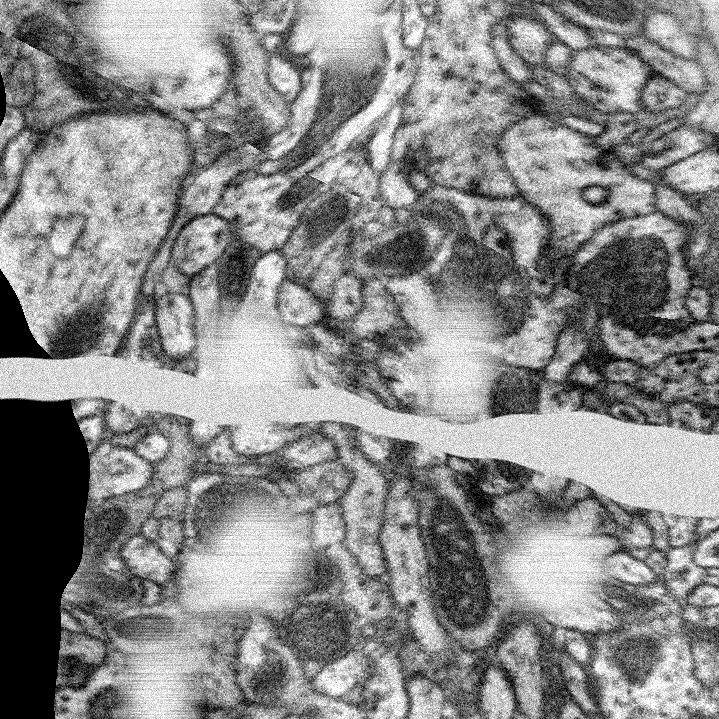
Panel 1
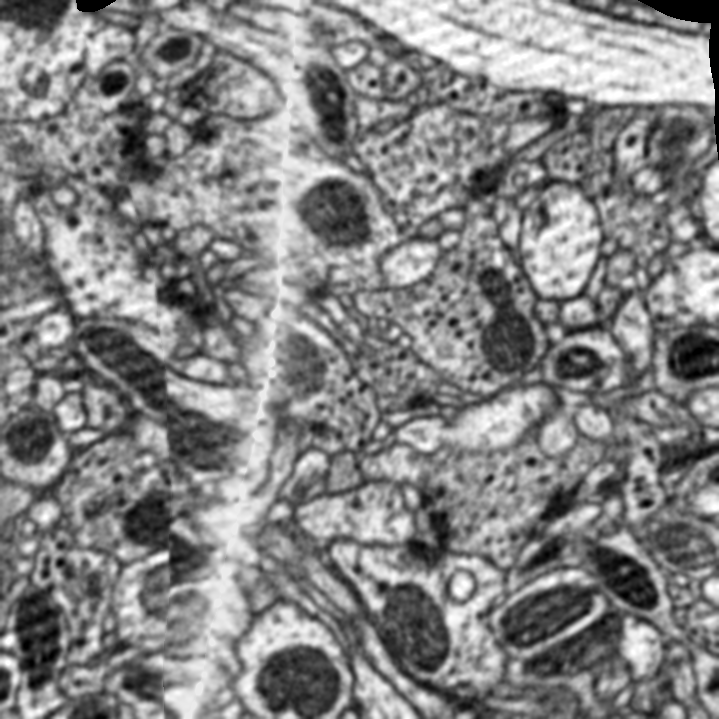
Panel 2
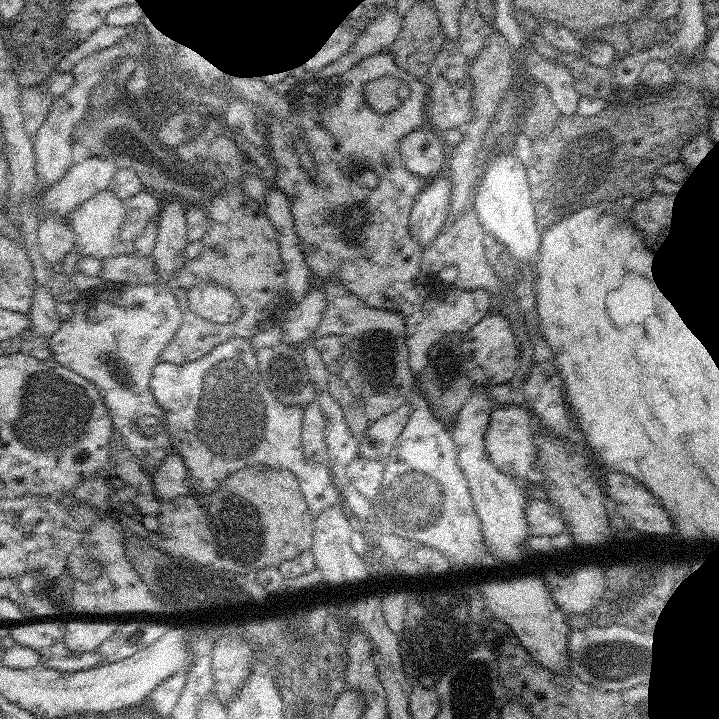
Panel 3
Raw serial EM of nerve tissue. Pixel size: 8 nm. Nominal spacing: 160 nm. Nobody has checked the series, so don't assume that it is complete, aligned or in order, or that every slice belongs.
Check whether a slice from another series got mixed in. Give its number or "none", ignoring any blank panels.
2

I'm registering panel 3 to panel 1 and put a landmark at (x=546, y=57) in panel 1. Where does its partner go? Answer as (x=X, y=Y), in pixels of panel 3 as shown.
(x=159, y=224)

